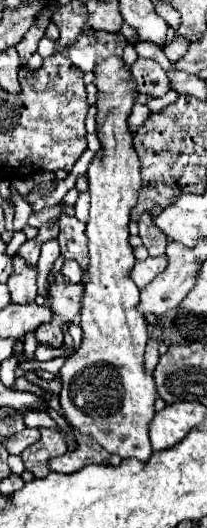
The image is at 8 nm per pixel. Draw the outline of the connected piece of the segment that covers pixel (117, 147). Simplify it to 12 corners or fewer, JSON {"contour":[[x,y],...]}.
{"contour":[[124,59],[94,67],[84,339],[60,369],[66,419],[148,461],[158,397],[130,279],[142,187]]}

